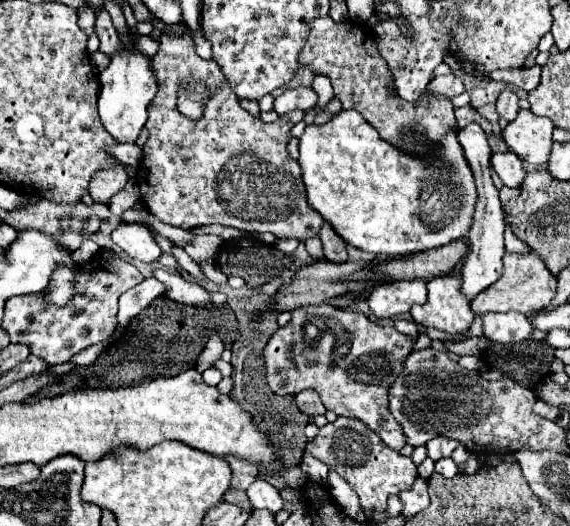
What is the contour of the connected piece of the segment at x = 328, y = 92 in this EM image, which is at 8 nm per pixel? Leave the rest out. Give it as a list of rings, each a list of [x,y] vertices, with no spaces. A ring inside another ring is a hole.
[[[315,76],[313,78],[313,86],[315,86],[315,92],[319,96],[319,100],[317,100],[317,104],[313,108],[321,110],[321,108],[325,108],[333,100],[333,88],[331,88],[329,78],[325,78],[325,76]]]

